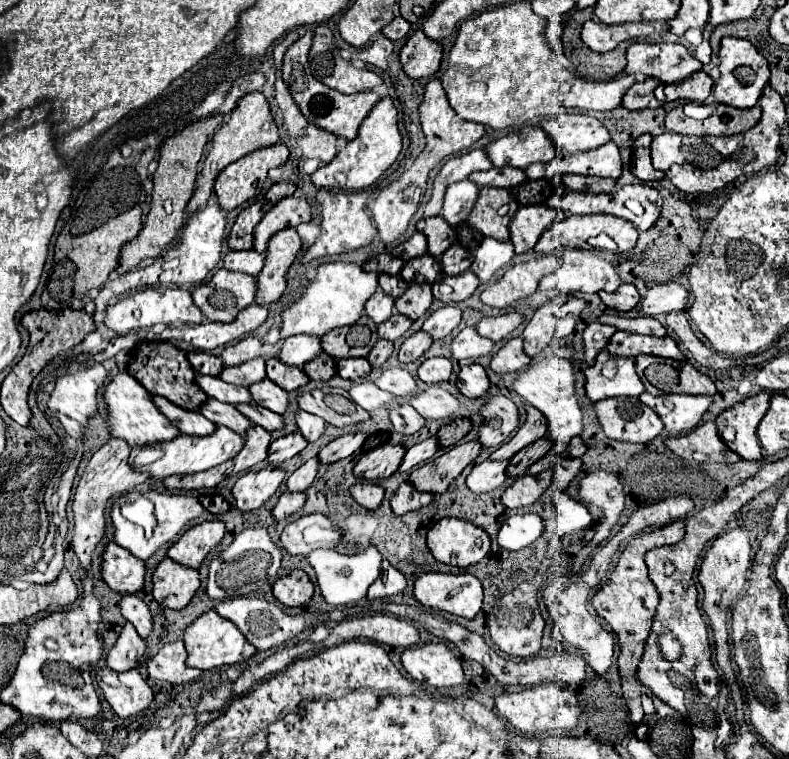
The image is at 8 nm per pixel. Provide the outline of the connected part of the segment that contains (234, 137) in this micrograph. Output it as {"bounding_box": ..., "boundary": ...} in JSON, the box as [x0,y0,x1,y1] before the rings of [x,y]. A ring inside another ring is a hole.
{"bounding_box":[189,92,279,212],"boundary":[[[249,92],[245,94],[235,110],[231,112],[229,120],[215,132],[213,136],[213,148],[209,152],[209,156],[205,158],[205,164],[203,164],[203,170],[201,170],[201,176],[197,180],[197,188],[195,188],[195,194],[193,198],[189,200],[189,212],[195,212],[199,210],[201,206],[207,204],[211,192],[213,192],[213,184],[215,184],[215,178],[217,174],[229,166],[231,162],[239,160],[241,156],[253,152],[253,150],[259,150],[259,148],[265,148],[265,146],[273,146],[279,142],[279,136],[277,136],[277,126],[271,118],[271,112],[269,112],[269,104],[265,100],[265,96],[261,92]]]}

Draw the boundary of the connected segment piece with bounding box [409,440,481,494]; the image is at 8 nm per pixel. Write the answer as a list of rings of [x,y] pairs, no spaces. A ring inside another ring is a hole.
[[[477,440],[461,446],[453,446],[451,450],[443,452],[439,458],[433,458],[427,464],[415,468],[409,476],[409,482],[419,492],[441,494],[463,472],[463,468],[479,456],[479,452],[481,452],[481,444]]]

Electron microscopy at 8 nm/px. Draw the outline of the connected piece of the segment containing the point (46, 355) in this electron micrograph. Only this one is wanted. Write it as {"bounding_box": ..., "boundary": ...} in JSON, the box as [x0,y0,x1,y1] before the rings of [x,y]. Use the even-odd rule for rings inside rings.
{"bounding_box":[1,308,95,426],"boundary":[[[65,308],[65,310],[33,310],[33,312],[27,312],[23,316],[21,324],[29,330],[31,340],[29,340],[29,346],[25,350],[25,356],[17,362],[17,366],[13,366],[13,370],[3,380],[1,406],[17,424],[27,426],[29,420],[31,420],[31,410],[27,406],[27,394],[29,394],[29,386],[31,386],[33,378],[59,352],[77,346],[89,332],[95,330],[95,324],[93,324],[93,316],[89,316],[85,310],[71,310],[71,308]]]}

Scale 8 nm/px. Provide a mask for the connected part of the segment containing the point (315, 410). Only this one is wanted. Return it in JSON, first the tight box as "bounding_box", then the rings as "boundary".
{"bounding_box":[297,390,357,426],"boundary":[[[315,390],[313,392],[303,392],[297,396],[297,406],[309,414],[315,414],[319,418],[323,418],[327,424],[333,424],[333,426],[349,426],[349,424],[357,424],[357,420],[353,416],[345,416],[345,414],[339,414],[335,410],[331,410],[325,402],[323,402],[323,392],[321,390]]]}

